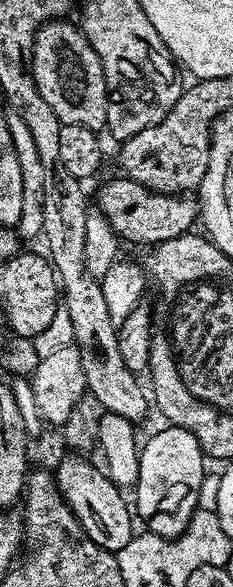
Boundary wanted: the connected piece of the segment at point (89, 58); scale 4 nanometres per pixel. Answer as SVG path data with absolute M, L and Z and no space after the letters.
M68 18L51 20L36 31L32 47L32 77L38 86L38 94L46 106L54 110L61 124L100 130L108 122L108 87L104 81L102 62L83 31L70 21Z

